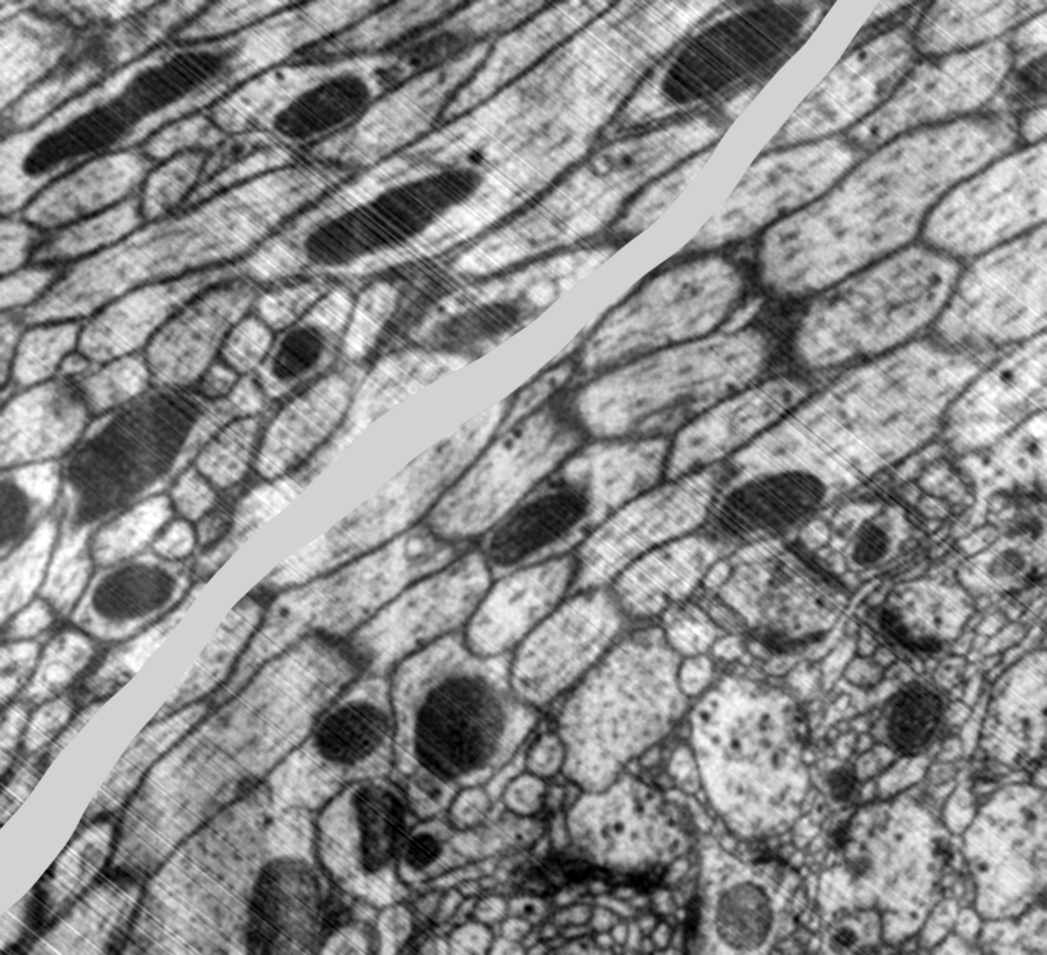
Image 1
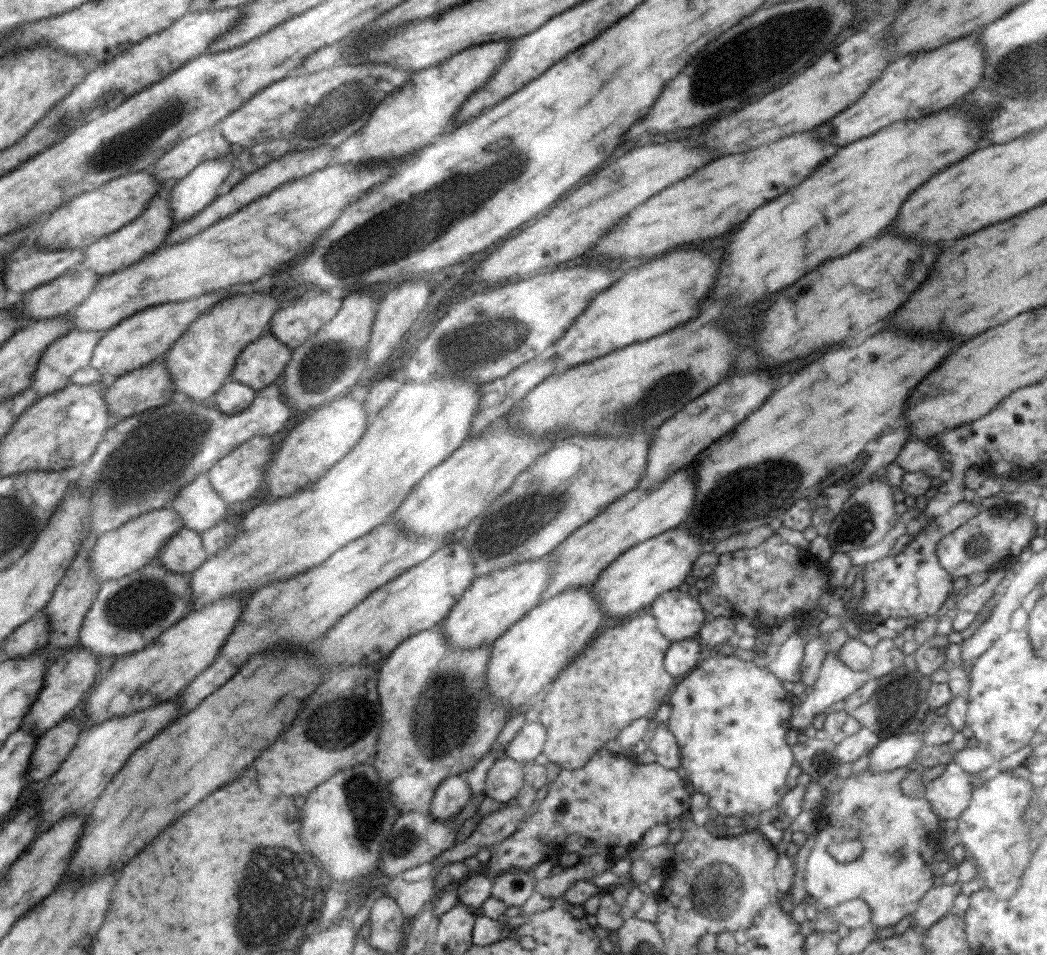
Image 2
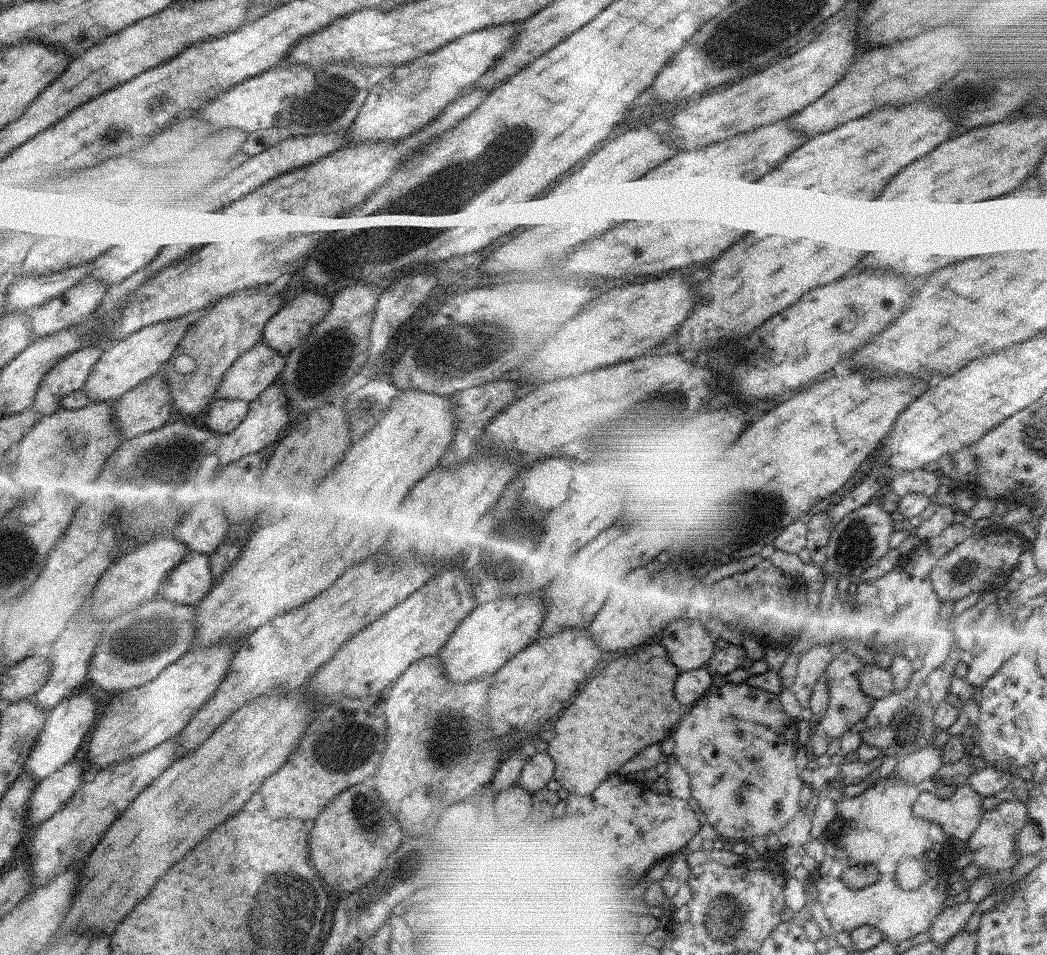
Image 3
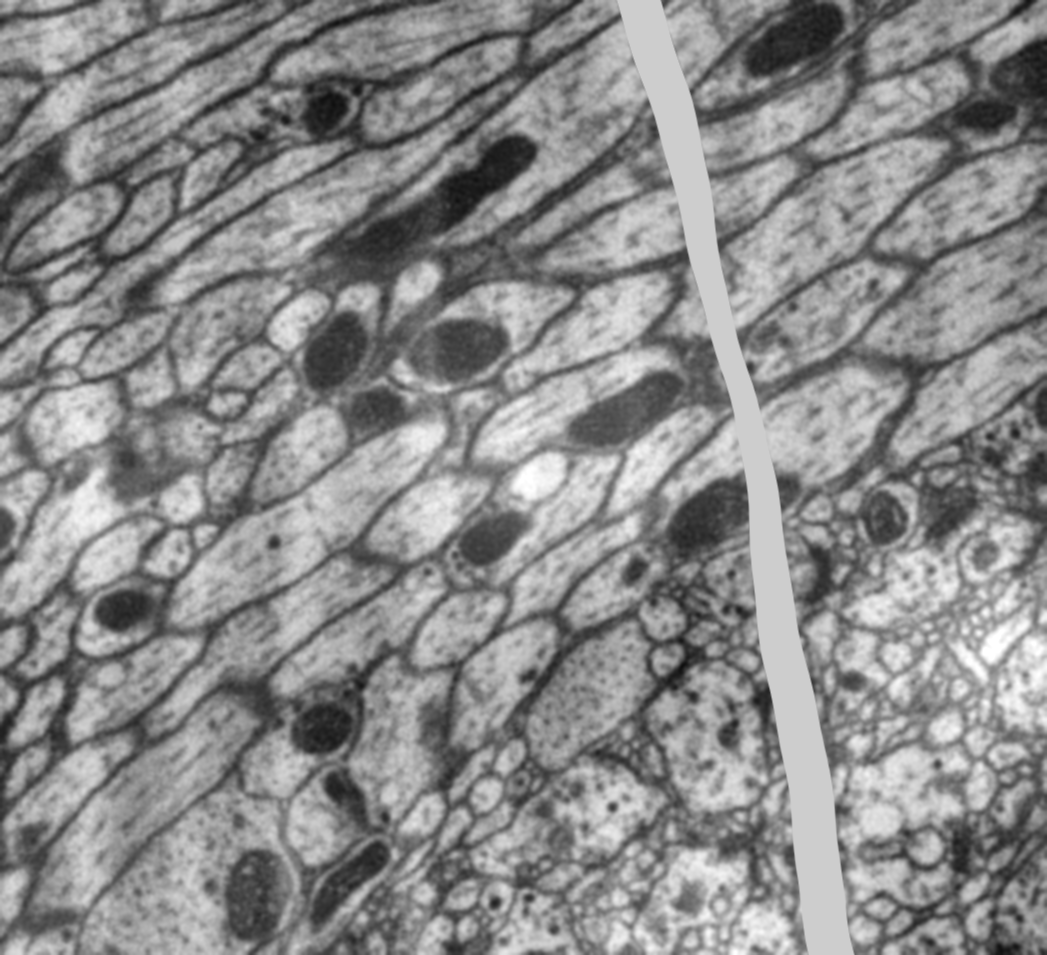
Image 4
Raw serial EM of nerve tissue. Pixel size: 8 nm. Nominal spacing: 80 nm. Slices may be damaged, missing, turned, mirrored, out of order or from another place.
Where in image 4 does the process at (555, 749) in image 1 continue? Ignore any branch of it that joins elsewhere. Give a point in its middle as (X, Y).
(511, 756)

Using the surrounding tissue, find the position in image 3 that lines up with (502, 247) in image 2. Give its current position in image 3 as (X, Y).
(493, 251)

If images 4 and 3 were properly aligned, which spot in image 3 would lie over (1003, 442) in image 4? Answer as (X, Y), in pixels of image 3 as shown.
(981, 469)

